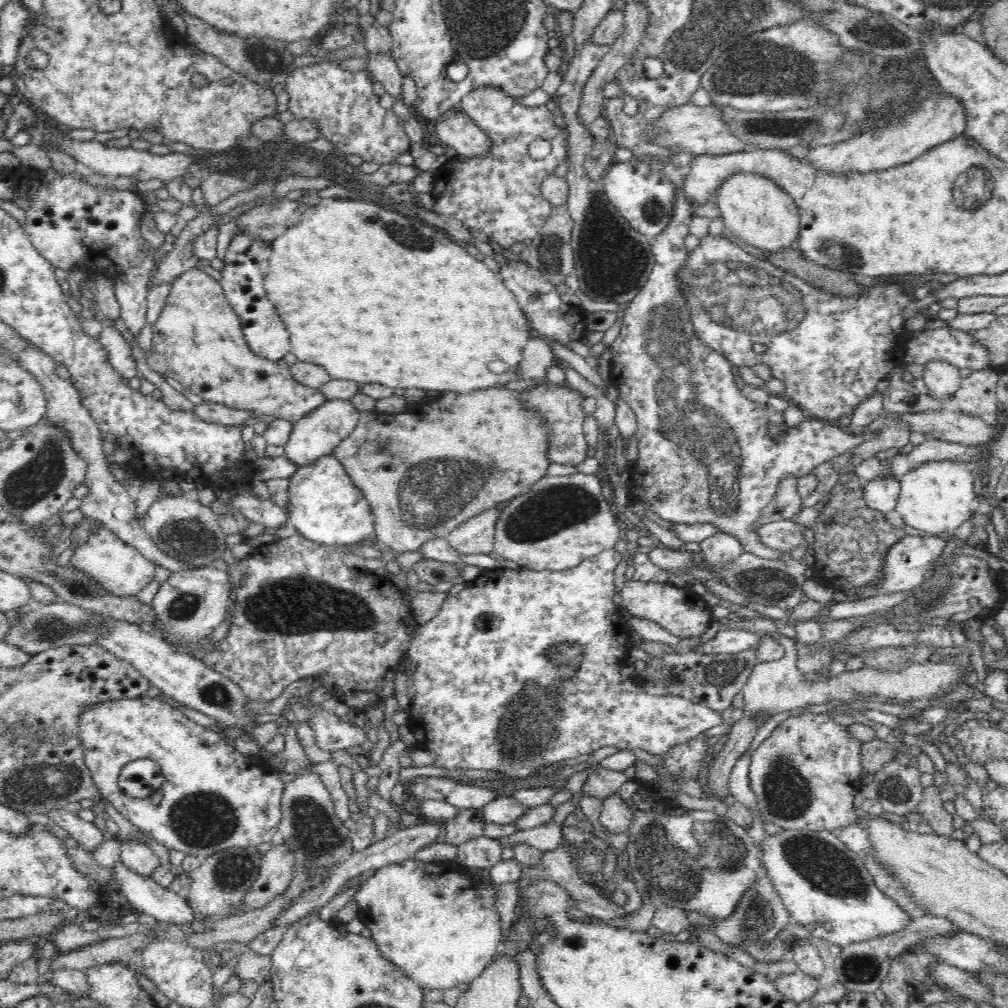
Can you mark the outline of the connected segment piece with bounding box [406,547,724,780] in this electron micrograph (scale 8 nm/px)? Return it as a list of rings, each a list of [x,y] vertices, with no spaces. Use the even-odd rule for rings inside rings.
[[[612,547],[583,560],[578,566],[560,571],[535,571],[510,564],[496,569],[483,569],[475,580],[465,585],[463,590],[454,596],[450,595],[428,624],[420,625],[414,630],[413,640],[410,642],[406,657],[416,663],[413,681],[416,695],[413,696],[408,709],[407,726],[417,738],[416,745],[436,756],[434,766],[448,768],[448,770],[456,770],[456,768],[492,770],[504,774],[510,780],[522,780],[537,770],[548,771],[558,762],[594,753],[602,747],[618,747],[620,750],[627,751],[640,749],[651,755],[662,757],[675,745],[687,744],[688,740],[694,740],[705,730],[724,723],[721,714],[711,708],[690,702],[680,696],[647,694],[630,677],[622,677],[622,667],[631,662],[630,651],[635,645],[631,630],[628,630],[628,626],[620,624],[620,609],[612,601],[616,586],[614,570],[625,558],[626,553],[618,552]]]

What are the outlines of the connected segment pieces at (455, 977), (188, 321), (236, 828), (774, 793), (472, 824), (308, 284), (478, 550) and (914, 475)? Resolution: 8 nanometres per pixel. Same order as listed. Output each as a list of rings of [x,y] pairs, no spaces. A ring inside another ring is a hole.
[[[408,859],[376,870],[373,876],[360,884],[352,899],[358,903],[358,917],[370,929],[382,957],[400,967],[422,988],[444,990],[478,978],[493,961],[496,952],[501,951],[504,941],[494,885],[490,876],[475,879],[457,859],[434,862]]]
[[[195,267],[172,282],[170,296],[167,296],[166,304],[152,326],[152,348],[164,355],[168,363],[166,376],[174,378],[185,389],[201,396],[204,401],[214,401],[236,410],[252,411],[254,415],[272,415],[276,419],[293,423],[300,421],[307,413],[322,407],[327,400],[324,393],[294,379],[290,373],[291,367],[284,359],[276,362],[255,355],[246,343],[246,337],[240,326],[242,323],[226,300],[222,285]]]
[[[144,697],[136,699],[121,699],[116,701],[108,701],[102,704],[94,704],[86,710],[82,710],[82,714],[78,716],[78,733],[84,746],[84,759],[87,769],[90,771],[94,784],[98,786],[98,790],[102,793],[101,798],[106,798],[108,802],[121,812],[129,821],[138,826],[144,832],[150,832],[157,842],[163,844],[169,850],[184,852],[187,855],[192,854],[198,859],[203,860],[205,857],[220,852],[220,850],[228,850],[228,848],[246,848],[246,846],[260,846],[264,842],[278,841],[278,824],[282,822],[282,792],[284,792],[285,780],[282,780],[280,772],[272,770],[260,760],[248,759],[246,756],[239,754],[236,748],[225,742],[224,736],[212,731],[210,728],[204,727],[196,722],[188,719],[181,711],[178,710],[175,703],[172,701],[163,702],[154,698]],[[148,758],[156,761],[162,766],[164,782],[158,790],[147,796],[146,798],[132,798],[131,796],[122,793],[118,789],[118,776],[120,770],[134,760]]]
[[[802,713],[801,715],[791,716],[782,721],[771,733],[769,738],[766,738],[759,748],[752,753],[749,767],[750,788],[757,798],[757,806],[762,820],[772,822],[776,826],[780,826],[783,830],[804,830],[810,829],[813,831],[833,831],[836,828],[846,828],[857,822],[859,816],[854,812],[854,796],[858,794],[860,787],[864,784],[860,779],[862,772],[862,742],[857,740],[848,729],[847,726],[836,723],[828,713]]]
[[[459,809],[454,818],[445,820],[445,842],[458,846],[484,835],[484,819],[478,809]]]
[[[329,198],[323,204],[312,207],[298,220],[298,224],[290,224],[282,236],[276,236],[270,243],[272,252],[266,260],[268,265],[261,266],[266,278],[266,297],[274,303],[280,319],[286,325],[291,336],[290,350],[299,361],[324,367],[333,379],[355,380],[359,384],[378,382],[390,388],[422,388],[438,392],[456,390],[464,394],[520,380],[516,370],[522,362],[522,350],[524,346],[528,346],[528,340],[534,333],[529,318],[520,307],[516,295],[505,286],[499,272],[492,272],[483,260],[468,254],[465,247],[452,240],[445,231],[425,224],[420,218],[407,217],[378,202]]]
[[[502,506],[485,510],[454,528],[447,536],[450,546],[460,554],[492,554],[500,512]]]
[[[930,461],[918,465],[900,478],[900,496],[896,514],[906,525],[924,530],[930,535],[948,536],[962,526],[975,509],[975,472],[968,469],[963,461]]]

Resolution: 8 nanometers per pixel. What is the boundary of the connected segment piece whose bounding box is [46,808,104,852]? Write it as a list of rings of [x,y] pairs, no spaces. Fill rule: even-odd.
[[[54,808],[46,814],[50,818],[50,822],[58,824],[69,832],[70,836],[77,841],[80,849],[92,852],[104,840],[103,833],[94,823],[83,820],[77,814],[66,811],[65,808]]]

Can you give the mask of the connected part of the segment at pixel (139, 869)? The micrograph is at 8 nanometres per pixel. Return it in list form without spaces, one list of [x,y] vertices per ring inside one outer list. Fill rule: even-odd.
[[[138,839],[123,840],[120,846],[121,863],[140,876],[150,880],[150,874],[160,866],[160,859],[145,843]]]

